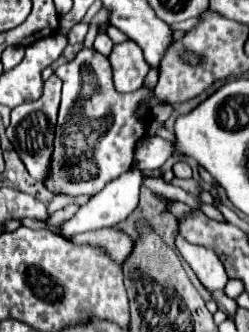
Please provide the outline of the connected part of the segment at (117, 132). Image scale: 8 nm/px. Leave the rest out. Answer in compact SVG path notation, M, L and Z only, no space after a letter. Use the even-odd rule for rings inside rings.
M80 50L72 62L58 66L56 74L64 86L56 124L54 154L44 186L52 194L60 196L92 196L132 168L136 144L146 134L146 122L136 116L136 108L150 92L146 88L140 88L132 94L116 92L108 58L100 56L96 50ZM66 162L72 166L66 168Z

